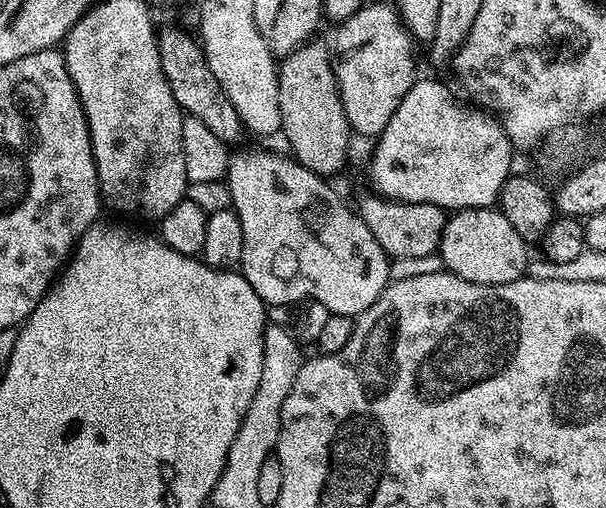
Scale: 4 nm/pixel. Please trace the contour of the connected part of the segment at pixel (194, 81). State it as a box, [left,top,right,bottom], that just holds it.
[156,25,245,143]

